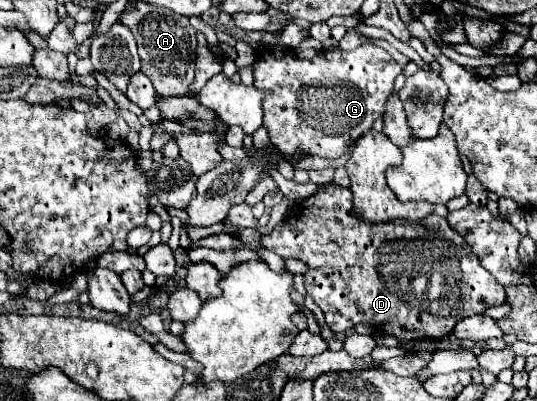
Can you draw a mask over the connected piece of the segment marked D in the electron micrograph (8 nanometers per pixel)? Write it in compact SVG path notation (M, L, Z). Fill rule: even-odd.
M337 184L321 186L309 198L293 204L289 216L271 232L261 234L259 242L267 250L283 258L301 260L307 266L307 272L303 274L307 294L323 310L325 324L335 334L347 332L365 322L383 332L387 330L387 334L395 336L397 340L439 340L451 334L455 324L463 318L483 314L487 308L505 302L501 284L497 284L497 280L493 280L493 276L485 268L481 268L477 256L469 252L465 240L461 240L461 236L457 236L457 232L449 228L445 218L427 216L421 224L409 224L403 220L385 224L361 224L351 212L349 188L341 188Z

